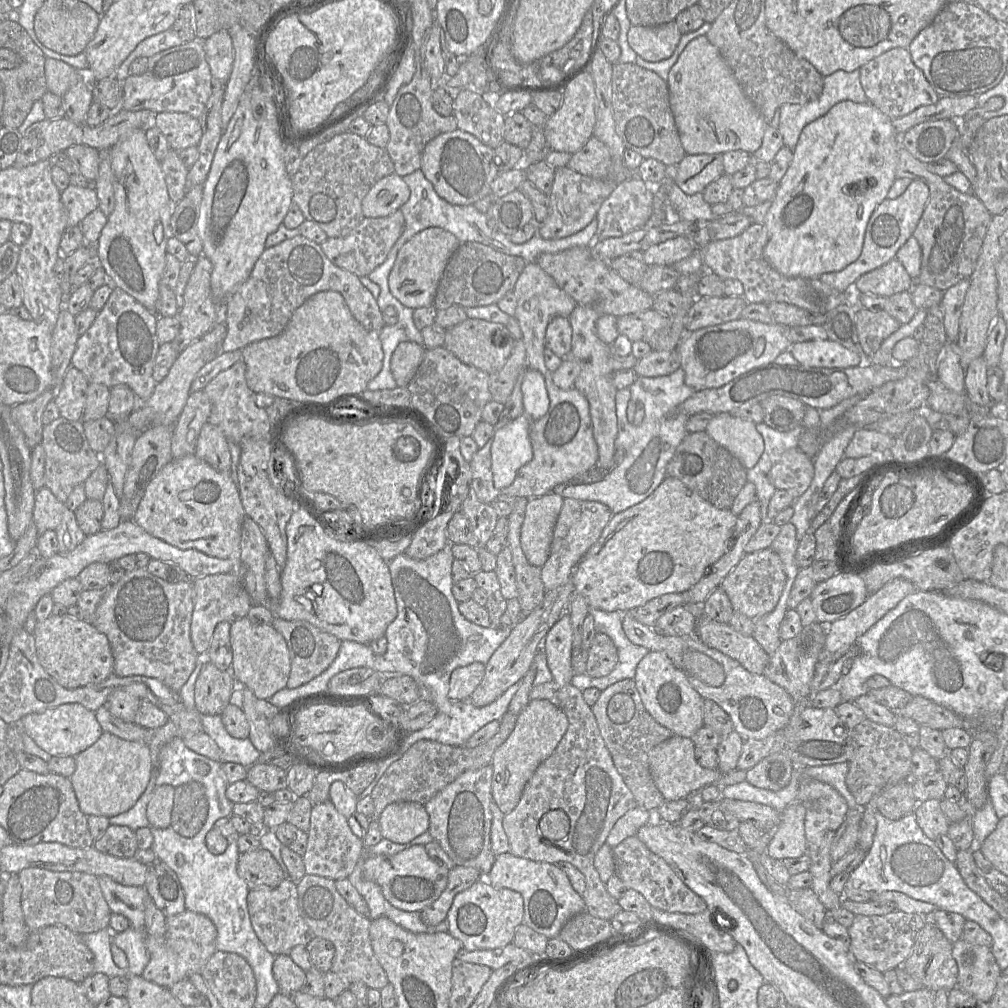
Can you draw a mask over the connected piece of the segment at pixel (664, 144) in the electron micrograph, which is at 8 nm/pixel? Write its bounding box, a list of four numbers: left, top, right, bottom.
[611,63,686,168]

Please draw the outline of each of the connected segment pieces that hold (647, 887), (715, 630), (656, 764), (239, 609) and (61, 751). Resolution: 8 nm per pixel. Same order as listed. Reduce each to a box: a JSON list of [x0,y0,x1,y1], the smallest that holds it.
[[613,835,706,914],[695,619,770,674],[648,735,723,801],[190,573,253,654],[20,703,104,756]]

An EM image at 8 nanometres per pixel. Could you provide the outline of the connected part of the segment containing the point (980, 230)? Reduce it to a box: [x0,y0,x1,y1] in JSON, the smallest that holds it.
[896,145,993,292]

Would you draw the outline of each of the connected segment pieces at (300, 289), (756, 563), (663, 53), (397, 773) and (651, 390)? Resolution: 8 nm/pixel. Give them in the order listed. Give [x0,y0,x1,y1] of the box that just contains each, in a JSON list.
[[221,234,384,352],[720,547,786,620],[627,21,681,62],[370,712,517,820],[559,367,694,514]]

